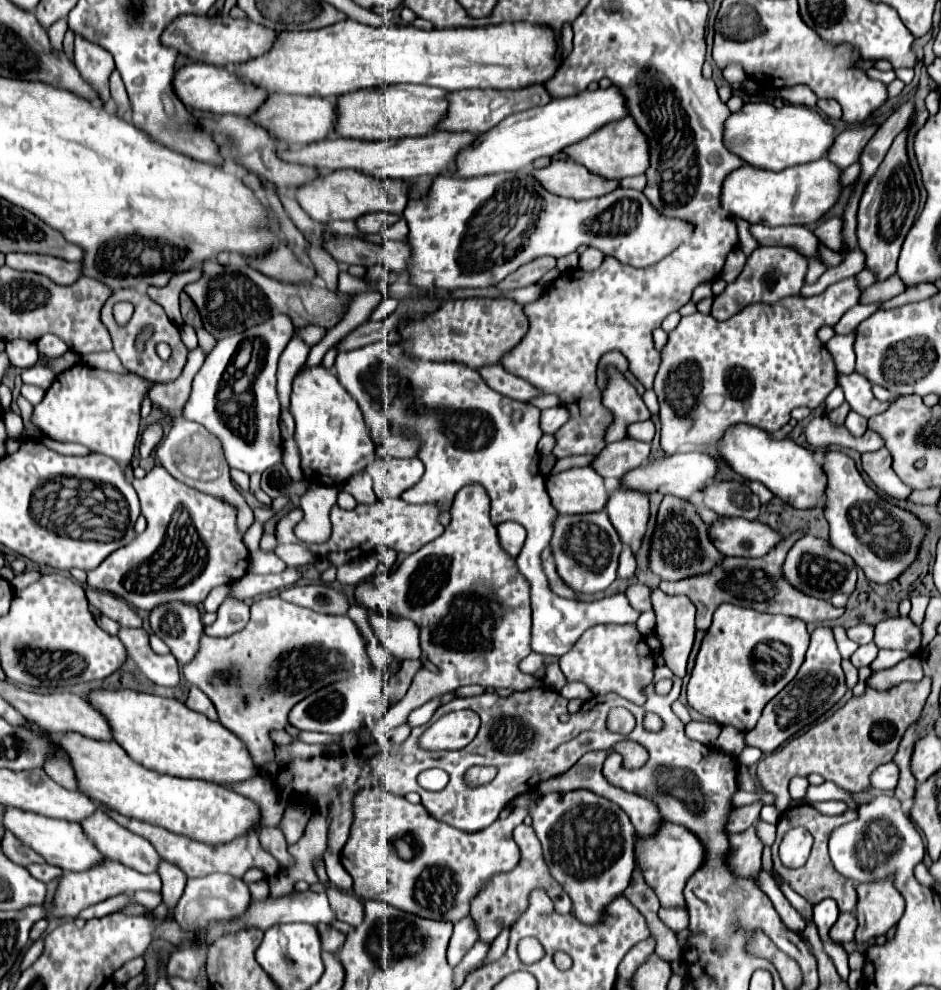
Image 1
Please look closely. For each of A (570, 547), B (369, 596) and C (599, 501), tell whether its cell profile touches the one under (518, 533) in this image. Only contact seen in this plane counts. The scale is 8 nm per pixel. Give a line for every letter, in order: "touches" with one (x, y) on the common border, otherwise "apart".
A: apart
B: touches (501, 547)
C: apart

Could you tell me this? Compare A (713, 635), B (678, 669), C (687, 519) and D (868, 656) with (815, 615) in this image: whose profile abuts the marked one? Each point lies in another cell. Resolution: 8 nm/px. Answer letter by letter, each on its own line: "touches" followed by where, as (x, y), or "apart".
A: touches (755, 610)
B: touches (693, 604)
C: touches (699, 573)
D: apart

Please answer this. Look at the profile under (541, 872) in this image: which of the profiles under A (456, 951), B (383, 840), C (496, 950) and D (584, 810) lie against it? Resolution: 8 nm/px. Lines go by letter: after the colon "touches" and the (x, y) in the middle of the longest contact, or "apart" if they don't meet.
A: touches (475, 924)
B: touches (499, 871)
C: touches (500, 931)
D: touches (546, 864)

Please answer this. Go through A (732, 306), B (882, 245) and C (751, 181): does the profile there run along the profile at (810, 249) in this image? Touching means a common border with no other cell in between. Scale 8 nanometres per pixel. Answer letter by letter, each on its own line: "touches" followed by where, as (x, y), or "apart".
A: touches (787, 245)
B: apart
C: touches (778, 225)

